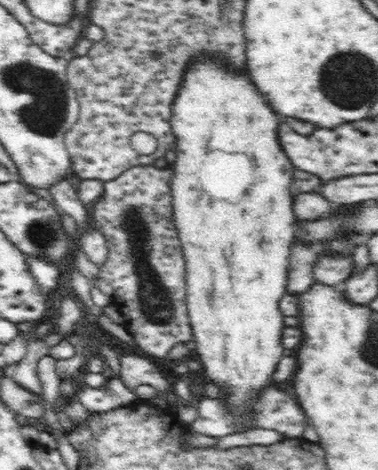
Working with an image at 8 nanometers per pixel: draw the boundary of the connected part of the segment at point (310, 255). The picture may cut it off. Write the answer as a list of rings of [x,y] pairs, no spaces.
[[[302,242],[291,248],[289,274],[286,278],[289,294],[298,294],[309,289],[311,283],[315,281],[313,270],[318,256],[309,249],[309,245]]]

